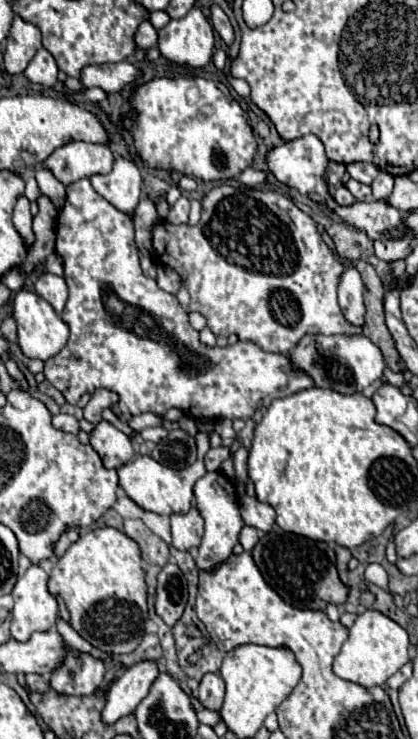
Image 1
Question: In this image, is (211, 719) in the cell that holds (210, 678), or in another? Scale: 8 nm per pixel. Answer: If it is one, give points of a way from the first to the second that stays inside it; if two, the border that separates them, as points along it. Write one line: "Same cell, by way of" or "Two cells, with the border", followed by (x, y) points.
Two cells, with the border (197, 698), (203, 704), (204, 708), (209, 709), (209, 711), (218, 712)

